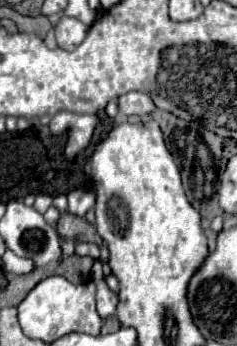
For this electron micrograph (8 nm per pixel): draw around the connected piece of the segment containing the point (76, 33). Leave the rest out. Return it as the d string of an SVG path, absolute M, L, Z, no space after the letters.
M61 16L61 20L57 22L55 26L55 34L57 34L57 44L59 48L71 52L75 50L87 36L87 26L75 18L67 18L67 16Z

